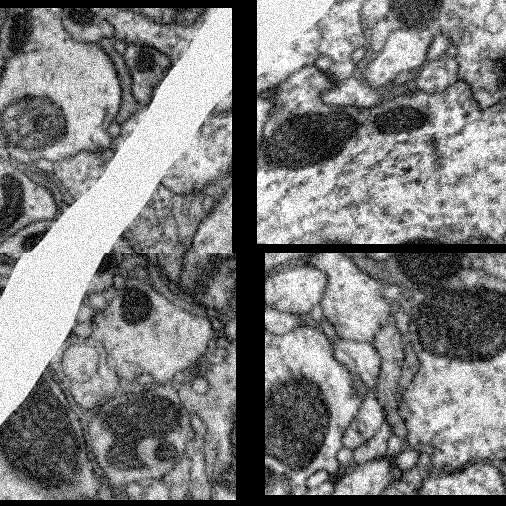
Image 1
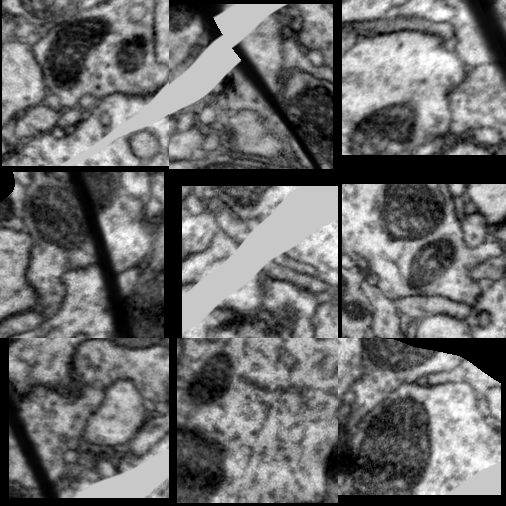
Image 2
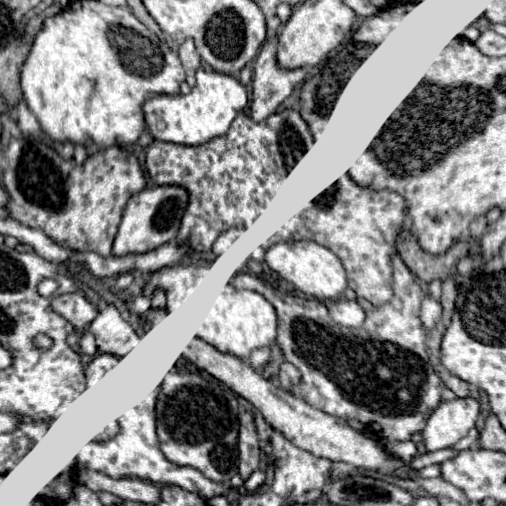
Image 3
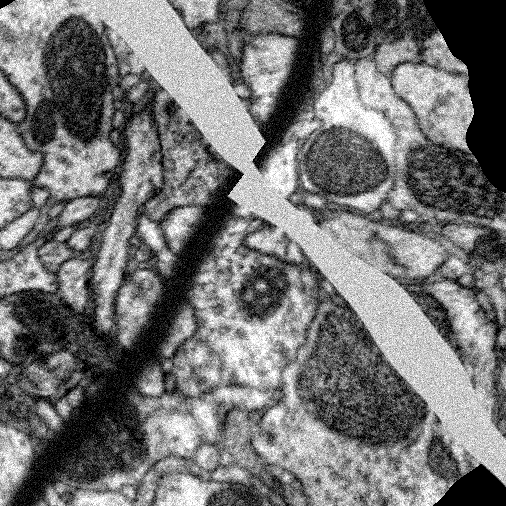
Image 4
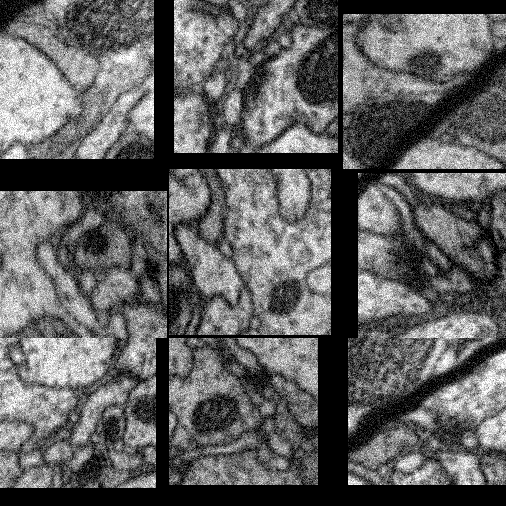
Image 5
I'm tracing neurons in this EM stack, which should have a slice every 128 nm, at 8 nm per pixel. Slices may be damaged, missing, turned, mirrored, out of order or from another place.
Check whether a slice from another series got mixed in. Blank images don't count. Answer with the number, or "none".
none

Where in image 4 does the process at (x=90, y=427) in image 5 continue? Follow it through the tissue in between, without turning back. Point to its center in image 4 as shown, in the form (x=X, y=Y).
(x=72, y=275)

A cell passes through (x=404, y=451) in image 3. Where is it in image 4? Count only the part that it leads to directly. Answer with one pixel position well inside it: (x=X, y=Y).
(x=58, y=503)

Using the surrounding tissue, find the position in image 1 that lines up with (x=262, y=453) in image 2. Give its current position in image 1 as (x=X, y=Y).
(x=377, y=183)

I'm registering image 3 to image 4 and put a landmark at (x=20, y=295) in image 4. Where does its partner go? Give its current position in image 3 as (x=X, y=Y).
(x=161, y=419)

